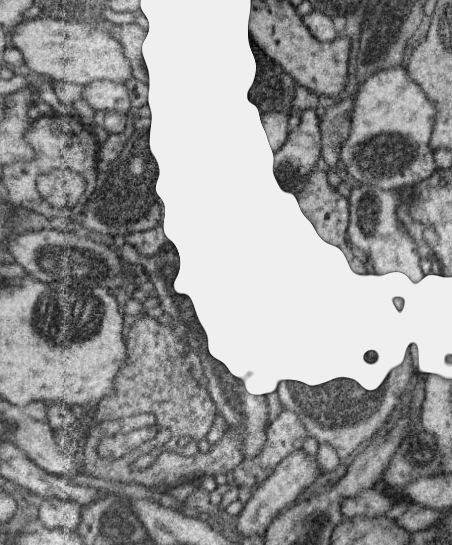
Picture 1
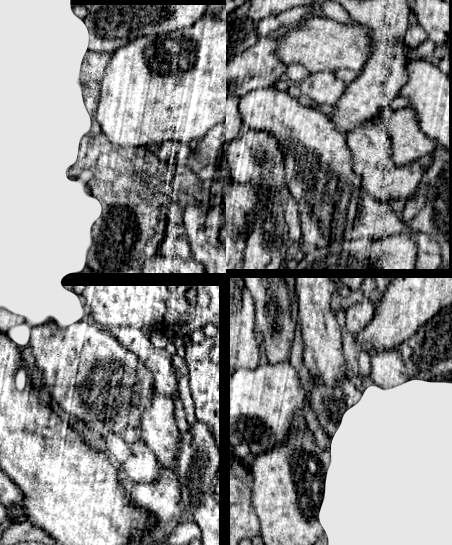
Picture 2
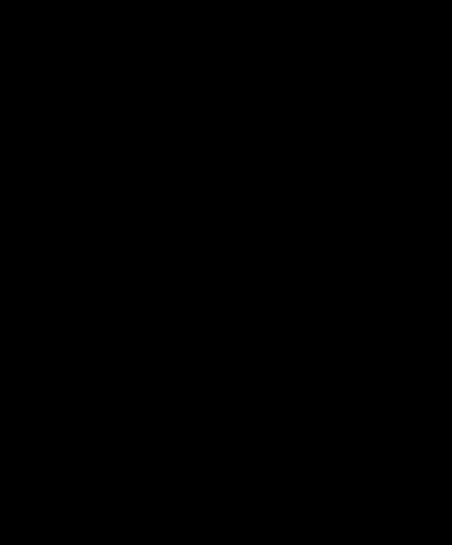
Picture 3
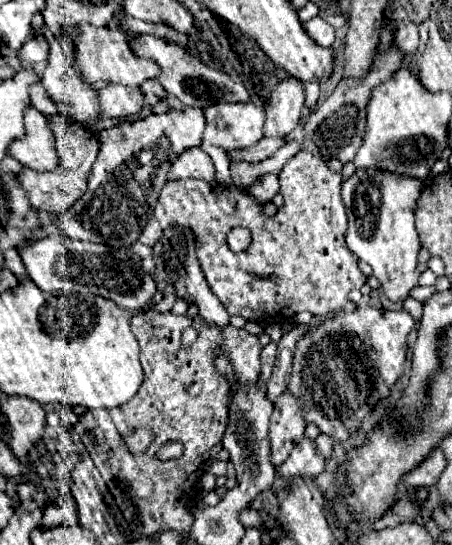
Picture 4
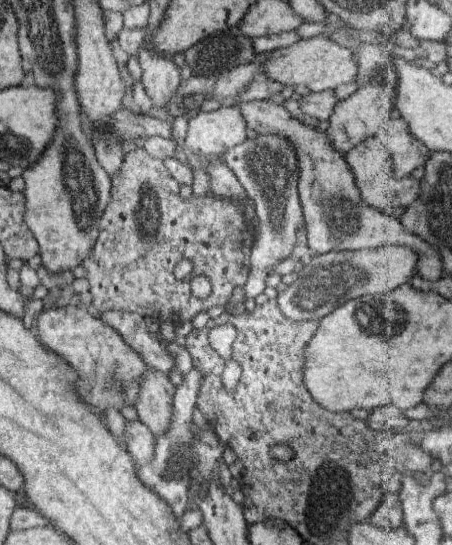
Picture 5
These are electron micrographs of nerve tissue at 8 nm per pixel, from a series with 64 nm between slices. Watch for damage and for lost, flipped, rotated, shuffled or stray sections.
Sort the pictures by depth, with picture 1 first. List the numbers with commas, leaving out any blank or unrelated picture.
1, 4, 2, 5

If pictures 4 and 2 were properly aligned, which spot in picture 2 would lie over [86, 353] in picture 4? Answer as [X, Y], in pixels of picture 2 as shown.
[153, 91]

